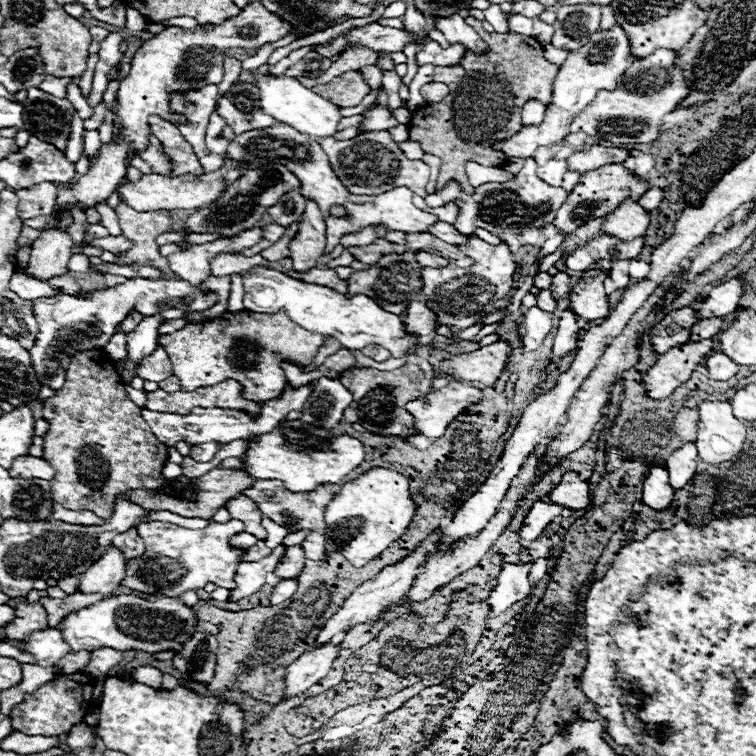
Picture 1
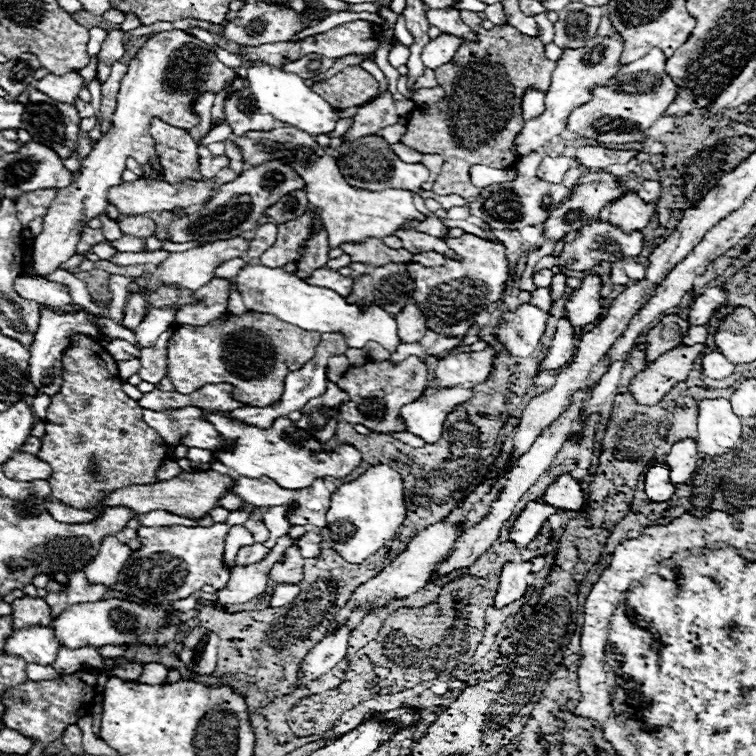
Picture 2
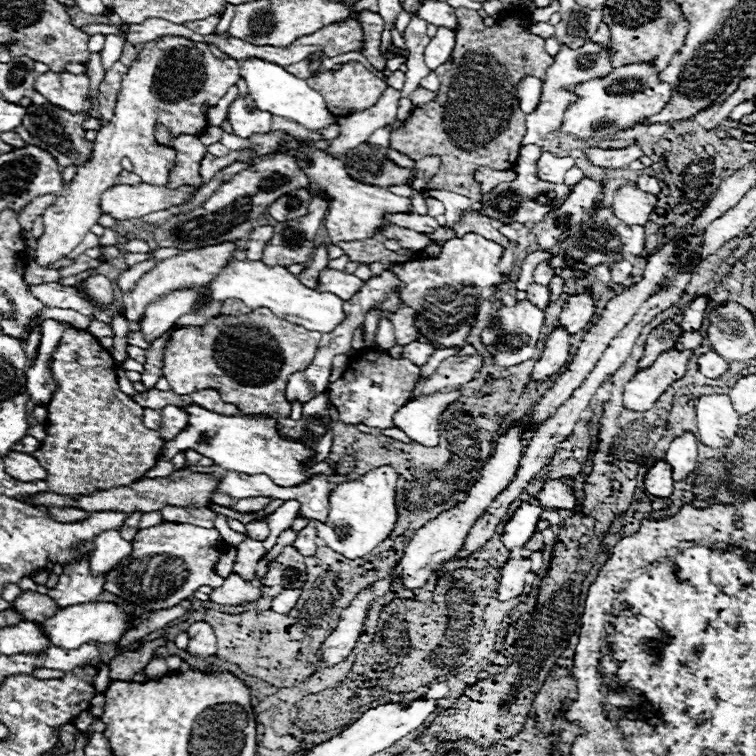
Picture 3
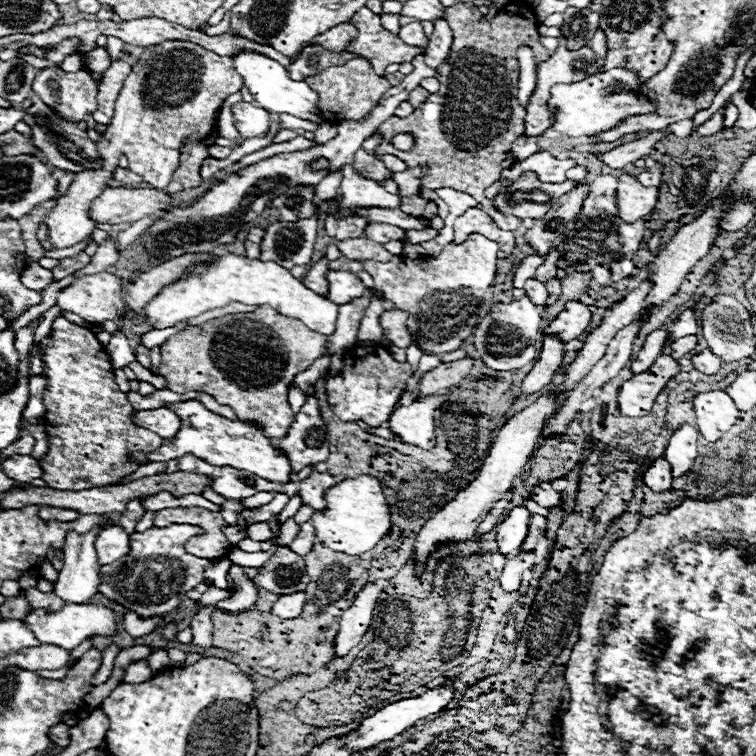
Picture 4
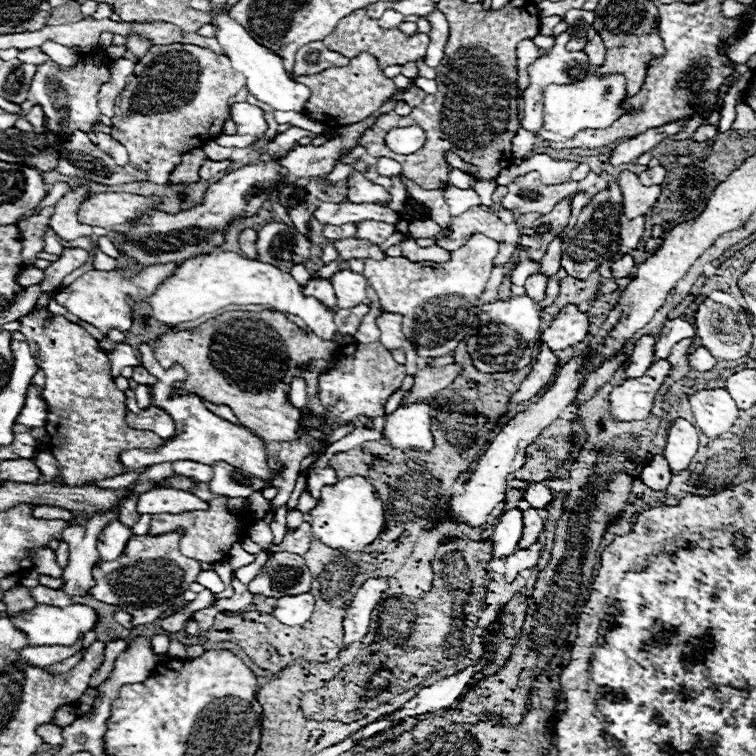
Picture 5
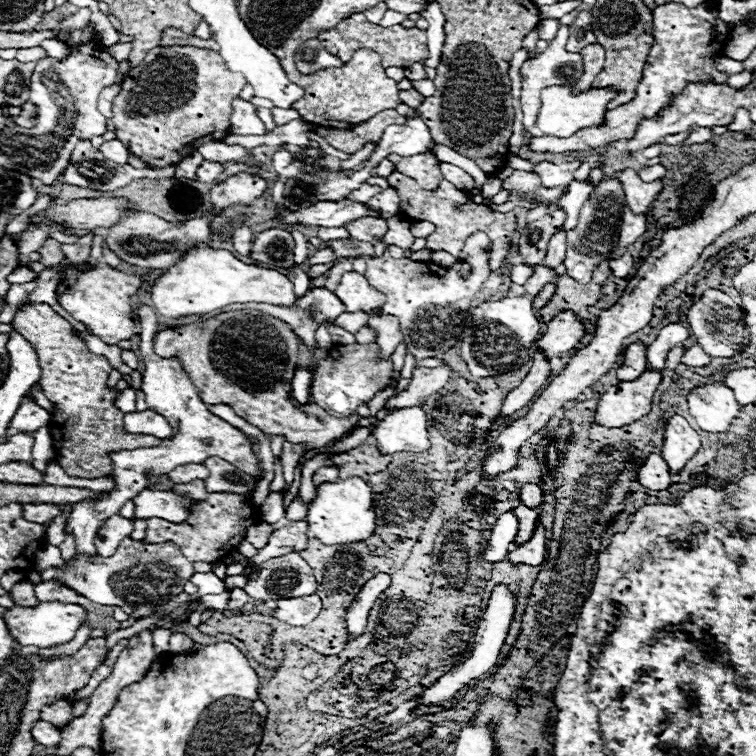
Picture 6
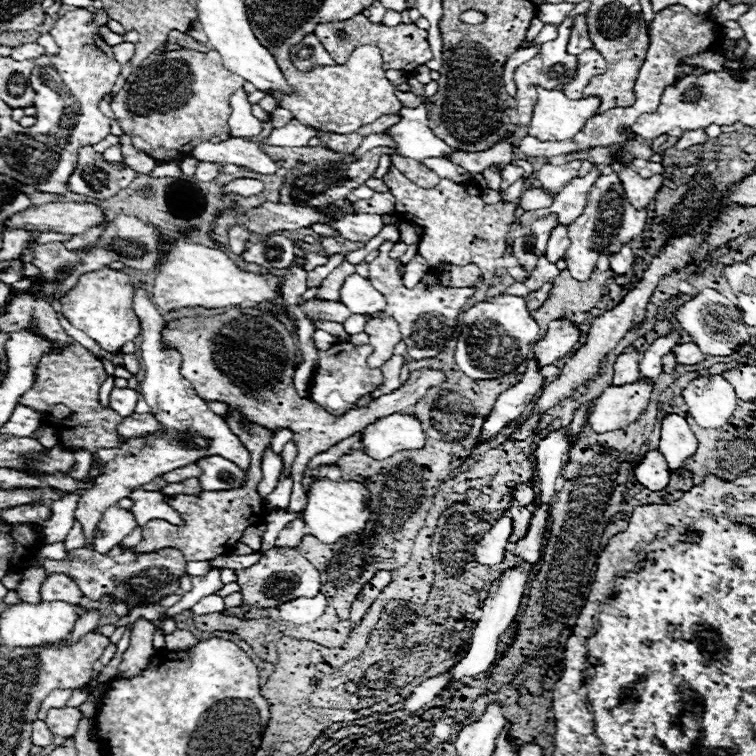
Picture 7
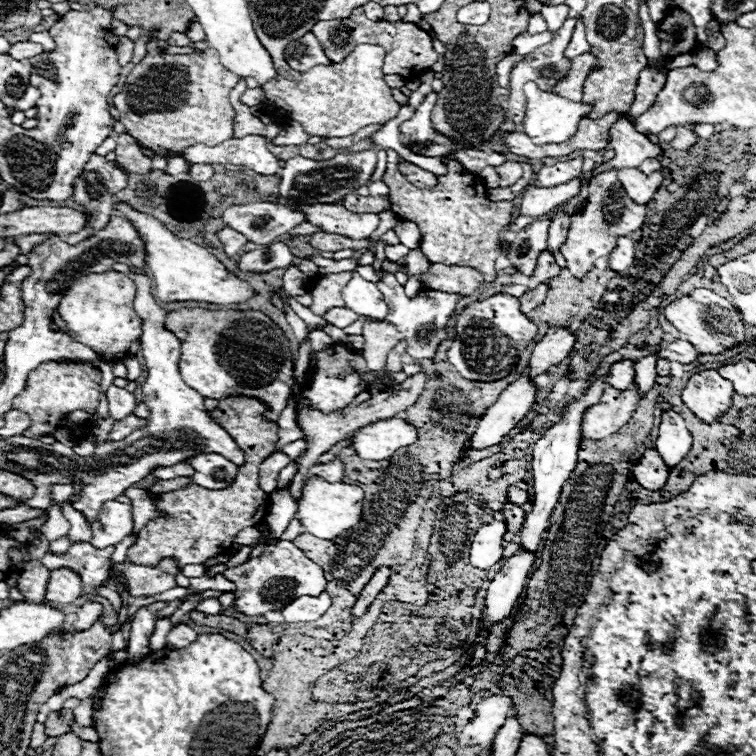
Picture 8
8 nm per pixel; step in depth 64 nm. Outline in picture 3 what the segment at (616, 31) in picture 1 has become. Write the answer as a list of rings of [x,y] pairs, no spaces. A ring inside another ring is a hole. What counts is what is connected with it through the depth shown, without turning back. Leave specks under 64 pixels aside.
[[[586,42],[578,50],[570,50],[570,48],[560,46],[560,52],[554,56],[552,68],[548,68],[548,72],[546,72],[546,82],[542,84],[542,102],[532,114],[526,116],[526,134],[522,138],[522,144],[524,146],[526,144],[540,144],[548,134],[558,132],[562,126],[564,112],[568,110],[570,104],[574,104],[578,100],[578,96],[568,92],[566,86],[578,86],[582,82],[608,76],[614,70],[610,64],[610,58],[612,58],[610,46],[602,46],[596,42]]]

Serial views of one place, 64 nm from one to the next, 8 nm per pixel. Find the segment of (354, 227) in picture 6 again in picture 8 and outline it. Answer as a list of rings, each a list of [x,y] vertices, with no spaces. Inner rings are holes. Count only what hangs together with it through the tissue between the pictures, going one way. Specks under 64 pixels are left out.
[[[312,204],[296,208],[304,210],[308,214],[308,222],[322,226],[324,232],[334,232],[354,240],[370,238],[380,222],[378,214],[354,214],[336,204]]]

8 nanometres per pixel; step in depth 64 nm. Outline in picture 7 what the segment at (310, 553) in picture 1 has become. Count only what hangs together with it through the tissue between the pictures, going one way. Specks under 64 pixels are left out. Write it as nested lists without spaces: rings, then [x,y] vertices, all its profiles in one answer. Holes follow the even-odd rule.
[[[296,518],[296,520],[288,522],[288,524],[280,530],[274,548],[298,548],[304,536],[306,536],[306,534],[304,534],[304,522],[302,522],[300,518]],[[254,552],[254,554],[250,555],[222,555],[218,556],[218,558],[215,558],[214,560],[210,560],[209,564],[212,567],[217,567],[220,569],[230,568],[239,570],[254,565],[260,560],[260,558],[262,558],[262,555],[263,554],[259,552]]]

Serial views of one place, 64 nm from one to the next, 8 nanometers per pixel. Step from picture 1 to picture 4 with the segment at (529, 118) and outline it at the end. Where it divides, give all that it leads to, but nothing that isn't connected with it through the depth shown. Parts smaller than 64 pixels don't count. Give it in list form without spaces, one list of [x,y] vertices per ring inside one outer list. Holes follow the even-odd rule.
[[[520,48],[520,80],[518,80],[518,100],[520,106],[528,106],[528,98],[536,90],[536,70],[530,48]]]

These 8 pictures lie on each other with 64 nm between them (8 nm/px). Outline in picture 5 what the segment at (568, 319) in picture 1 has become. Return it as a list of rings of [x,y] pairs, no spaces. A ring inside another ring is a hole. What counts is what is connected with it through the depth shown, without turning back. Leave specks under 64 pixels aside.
[[[542,344],[540,350],[538,350],[538,358],[536,358],[530,374],[520,384],[516,396],[512,396],[510,404],[518,404],[518,402],[524,402],[524,400],[530,400],[532,396],[536,396],[544,386],[548,386],[554,380],[552,376],[556,372],[556,366],[558,366],[556,354],[546,344]]]

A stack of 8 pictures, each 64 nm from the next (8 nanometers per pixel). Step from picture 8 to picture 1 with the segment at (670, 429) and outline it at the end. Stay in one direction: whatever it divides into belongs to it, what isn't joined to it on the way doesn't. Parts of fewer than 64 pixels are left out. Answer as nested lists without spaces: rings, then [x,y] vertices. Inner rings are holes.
[[[694,442],[684,444],[666,460],[666,470],[670,474],[670,484],[674,490],[684,488],[694,478],[696,462],[698,462],[698,450]]]

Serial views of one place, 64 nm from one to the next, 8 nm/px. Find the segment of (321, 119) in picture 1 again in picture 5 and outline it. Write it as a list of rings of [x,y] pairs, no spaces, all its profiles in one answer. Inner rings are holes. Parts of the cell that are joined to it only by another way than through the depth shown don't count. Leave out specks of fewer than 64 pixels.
[[[218,8],[212,16],[212,24],[218,28],[216,30],[216,38],[220,40],[222,48],[224,48],[224,54],[230,58],[232,62],[232,68],[240,74],[244,74],[246,78],[246,88],[250,90],[250,94],[254,94],[260,102],[268,104],[272,110],[294,110],[298,114],[304,114],[304,106],[310,98],[310,88],[300,84],[300,82],[294,82],[284,66],[282,66],[282,60],[278,56],[274,56],[272,52],[268,52],[264,46],[256,44],[256,40],[252,40],[252,36],[248,36],[248,32],[244,32],[244,28],[240,24],[236,24],[228,12],[220,14],[222,8]]]

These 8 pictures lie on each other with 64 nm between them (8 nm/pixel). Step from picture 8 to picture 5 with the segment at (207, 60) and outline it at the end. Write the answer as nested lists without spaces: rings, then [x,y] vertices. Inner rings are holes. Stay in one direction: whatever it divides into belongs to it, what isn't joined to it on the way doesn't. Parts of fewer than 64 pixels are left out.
[[[192,44],[150,46],[142,60],[134,66],[134,72],[128,76],[124,90],[116,98],[110,136],[126,146],[130,164],[138,170],[144,170],[150,182],[168,184],[172,170],[180,164],[180,154],[222,134],[222,126],[230,116],[228,100],[240,88],[244,88],[244,76],[233,70],[225,55]]]

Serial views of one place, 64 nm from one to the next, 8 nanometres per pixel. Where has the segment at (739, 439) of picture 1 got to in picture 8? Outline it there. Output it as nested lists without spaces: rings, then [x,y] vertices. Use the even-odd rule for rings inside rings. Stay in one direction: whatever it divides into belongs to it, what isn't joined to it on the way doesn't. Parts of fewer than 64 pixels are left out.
[[[716,370],[694,374],[682,390],[682,402],[704,422],[714,424],[718,416],[726,414],[732,406],[732,382],[722,378]]]

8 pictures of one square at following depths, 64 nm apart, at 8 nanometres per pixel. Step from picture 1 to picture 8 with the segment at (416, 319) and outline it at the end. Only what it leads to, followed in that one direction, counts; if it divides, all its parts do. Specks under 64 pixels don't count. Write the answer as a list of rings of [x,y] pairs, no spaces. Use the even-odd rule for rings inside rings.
[[[366,320],[362,336],[366,338],[364,360],[370,370],[382,370],[390,350],[402,340],[400,332],[386,320],[382,320],[382,322]]]

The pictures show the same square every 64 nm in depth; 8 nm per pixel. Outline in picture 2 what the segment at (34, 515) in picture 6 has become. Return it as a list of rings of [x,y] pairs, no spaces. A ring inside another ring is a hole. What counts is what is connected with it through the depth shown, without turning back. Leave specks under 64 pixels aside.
[[[48,502],[46,506],[48,514],[58,520],[58,522],[66,522],[66,524],[86,524],[86,522],[94,522],[96,514],[88,512],[88,510],[72,510],[66,504],[60,502]]]

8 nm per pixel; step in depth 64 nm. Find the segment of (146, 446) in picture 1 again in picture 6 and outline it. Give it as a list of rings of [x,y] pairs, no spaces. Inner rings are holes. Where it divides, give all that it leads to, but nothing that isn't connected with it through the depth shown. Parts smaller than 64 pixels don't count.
[[[28,304],[22,306],[14,320],[14,330],[24,334],[26,340],[32,344],[32,348],[38,354],[38,362],[42,368],[42,376],[40,376],[40,386],[46,394],[46,398],[50,402],[56,404],[56,412],[52,414],[50,420],[50,434],[54,440],[54,450],[60,458],[60,466],[64,468],[64,472],[72,478],[102,478],[102,476],[110,476],[112,474],[112,460],[110,460],[110,452],[118,452],[118,450],[128,450],[128,448],[140,448],[140,446],[158,446],[162,440],[158,440],[156,436],[148,436],[148,434],[128,434],[124,430],[124,422],[122,422],[122,412],[116,408],[116,398],[118,398],[118,390],[116,388],[108,388],[106,380],[108,374],[112,370],[108,358],[92,354],[88,350],[88,346],[84,344],[84,340],[80,340],[74,334],[74,326],[70,322],[66,322],[62,316],[58,316],[48,304]]]

